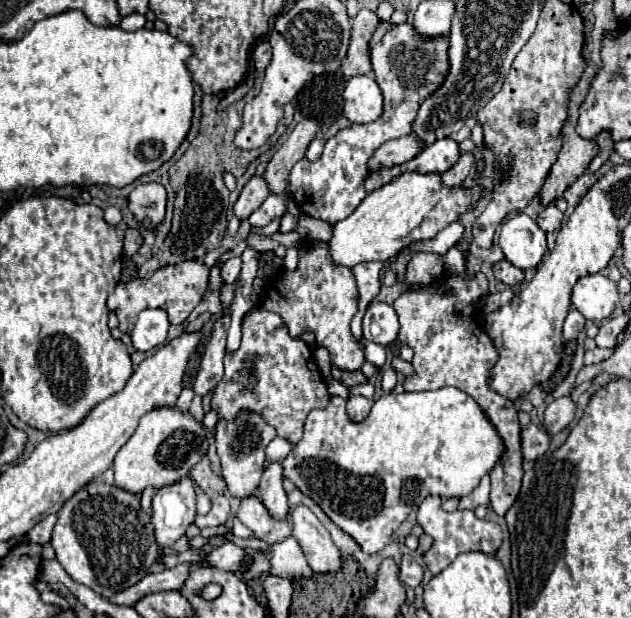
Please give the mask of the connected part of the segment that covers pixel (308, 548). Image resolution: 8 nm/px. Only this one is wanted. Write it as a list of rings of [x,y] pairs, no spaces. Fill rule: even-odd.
[[[305,505],[293,511],[293,537],[303,547],[309,567],[315,573],[335,573],[341,569],[341,551],[331,541],[329,531]]]

